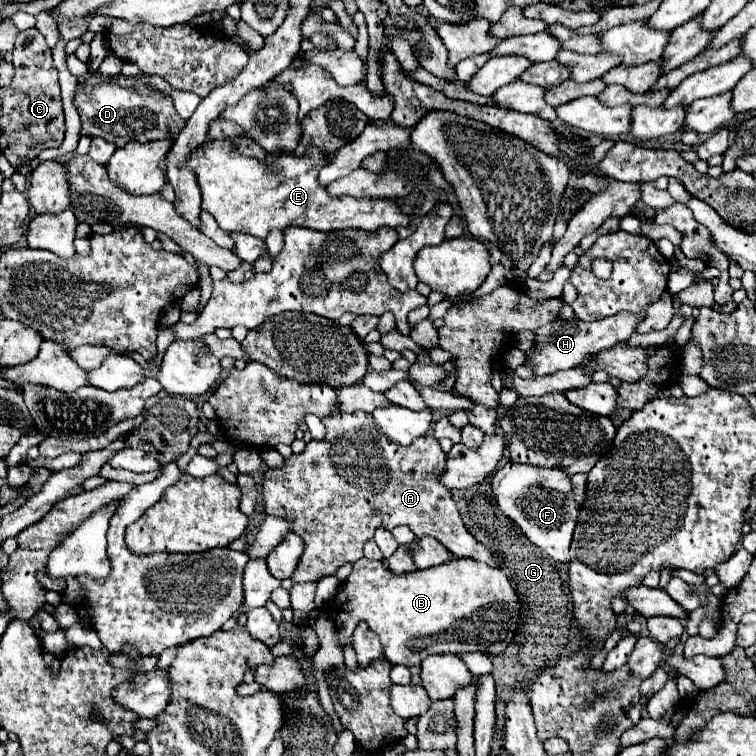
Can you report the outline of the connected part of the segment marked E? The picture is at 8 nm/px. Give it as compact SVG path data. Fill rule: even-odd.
M213 140L191 152L187 168L197 176L203 196L201 208L209 212L225 232L245 232L257 238L267 238L271 230L285 230L289 226L303 226L321 232L345 228L375 232L381 226L397 228L409 224L407 216L401 214L393 200L357 200L349 196L331 198L317 182L317 174L325 160L327 156L319 150L311 150L301 158L271 152L267 162L277 164L277 174L273 174L259 160L241 156L229 140Z

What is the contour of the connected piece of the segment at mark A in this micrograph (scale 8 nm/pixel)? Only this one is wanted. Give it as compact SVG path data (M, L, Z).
M339 412L335 416L323 418L323 424L327 428L327 438L323 442L311 440L301 454L293 454L285 460L283 470L267 470L263 482L265 512L271 516L291 518L291 530L305 540L305 552L291 576L293 582L315 582L321 576L335 574L343 564L363 558L363 546L373 538L379 524L385 524L387 528L405 524L415 532L415 536L433 536L457 558L473 558L493 568L499 566L499 560L491 554L491 550L485 544L477 542L465 528L451 492L437 482L439 472L443 472L445 468L447 456L443 454L435 438L421 436L417 440L417 446L393 444L383 438L383 434L375 428L371 414L365 412Z

